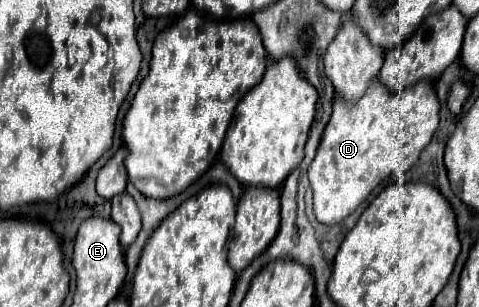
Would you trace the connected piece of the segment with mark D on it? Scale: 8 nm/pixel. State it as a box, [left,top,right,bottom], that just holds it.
[308,80,440,226]

